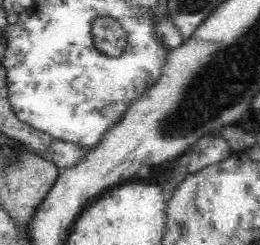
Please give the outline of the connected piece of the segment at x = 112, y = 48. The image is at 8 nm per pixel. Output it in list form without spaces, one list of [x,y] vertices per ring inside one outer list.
[[[98,17],[92,23],[94,48],[104,55],[118,56],[127,47],[127,34],[122,25],[110,17]]]

